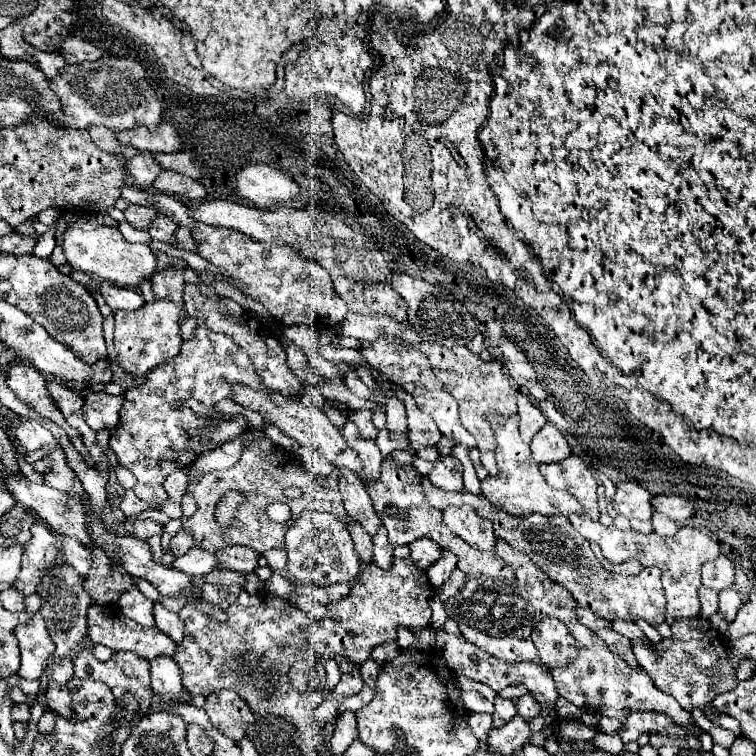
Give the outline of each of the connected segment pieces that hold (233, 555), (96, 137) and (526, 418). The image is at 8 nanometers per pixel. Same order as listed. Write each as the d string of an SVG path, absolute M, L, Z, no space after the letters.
M229 546L223 550L217 550L217 558L225 570L249 572L249 570L255 570L261 554L253 552L251 548L245 548L245 546Z
M93 126L93 128L89 130L89 134L91 134L93 142L97 144L97 148L101 148L101 150L105 150L105 152L109 152L109 154L119 154L119 152L121 152L121 148L119 148L121 144L117 142L113 130L109 130L109 128L105 128L105 126Z
M523 394L517 396L517 406L519 406L519 416L518 414L512 415L513 418L517 418L520 423L521 418L521 438L525 442L531 442L531 438L545 426L547 418L541 414L541 410L537 410L531 400Z

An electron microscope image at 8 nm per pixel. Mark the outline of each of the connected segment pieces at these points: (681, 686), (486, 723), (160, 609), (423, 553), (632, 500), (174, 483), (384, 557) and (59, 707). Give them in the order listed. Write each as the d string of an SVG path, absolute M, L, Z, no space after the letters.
M701 616L691 620L677 620L673 624L673 636L665 638L663 644L643 646L641 642L635 642L633 646L635 658L643 670L649 672L653 684L661 692L673 696L685 710L703 708L705 704L711 704L717 694L729 692L737 686L727 650L727 640L709 624L709 620Z
M469 714L469 726L475 732L475 736L481 740L481 744L485 744L487 732L493 728L493 722L489 714Z
M155 602L155 606L153 606L153 616L155 616L155 626L157 626L161 632L169 634L175 642L181 642L181 640L183 640L185 626L181 624L181 618L179 618L175 612L171 612L171 610L167 610L163 604Z
M427 536L411 542L409 548L411 548L411 558L413 558L415 566L421 568L421 570L427 570L427 568L429 568L435 560L439 560L439 556L441 556L439 546L437 546L433 540L429 540Z
M621 482L617 484L617 492L613 496L613 508L617 514L625 518L637 518L637 520L651 520L653 508L649 502L651 494L633 482Z
M177 468L177 472L171 472L165 480L165 490L169 492L175 504L181 504L181 498L187 492L187 472L183 468Z
M383 526L373 536L373 554L375 554L375 564L379 568L391 568L391 564L393 564L393 546L389 544L387 532L385 532Z
M51 682L49 684L49 690L47 690L47 704L57 714L61 714L65 718L73 718L71 696L69 696L69 690L65 686L57 686L55 682Z

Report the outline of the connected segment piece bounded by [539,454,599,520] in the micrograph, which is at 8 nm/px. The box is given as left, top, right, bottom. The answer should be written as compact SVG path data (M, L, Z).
M571 454L563 462L539 464L539 470L553 488L569 492L573 498L577 498L591 520L599 520L597 482L577 454Z

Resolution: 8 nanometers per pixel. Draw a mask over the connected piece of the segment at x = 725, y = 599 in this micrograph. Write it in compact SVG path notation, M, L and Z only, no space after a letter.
M735 586L731 590L723 590L719 594L719 612L723 614L723 618L729 624L735 620L739 606L741 606L741 594L739 594L739 590Z

